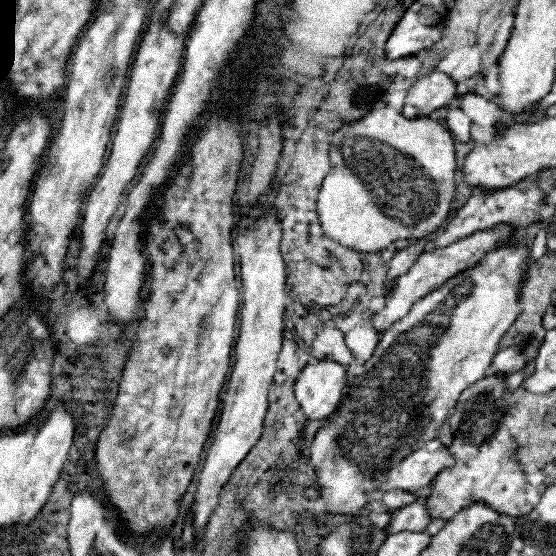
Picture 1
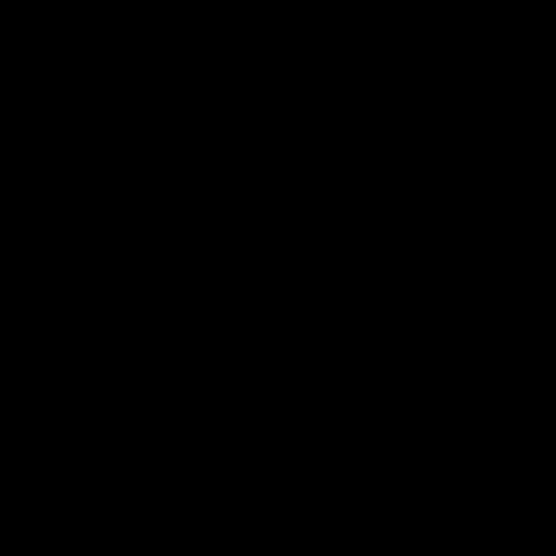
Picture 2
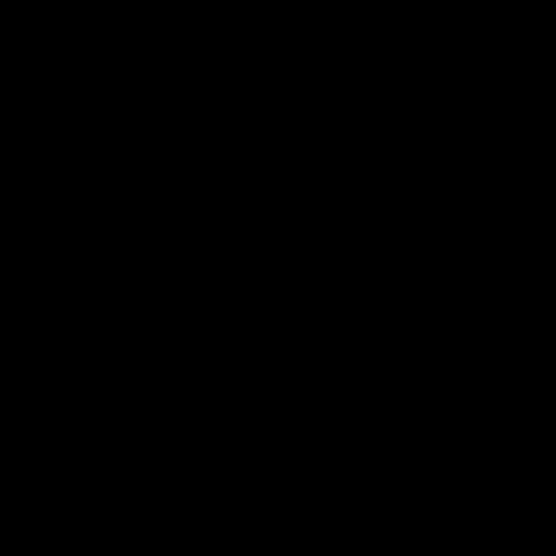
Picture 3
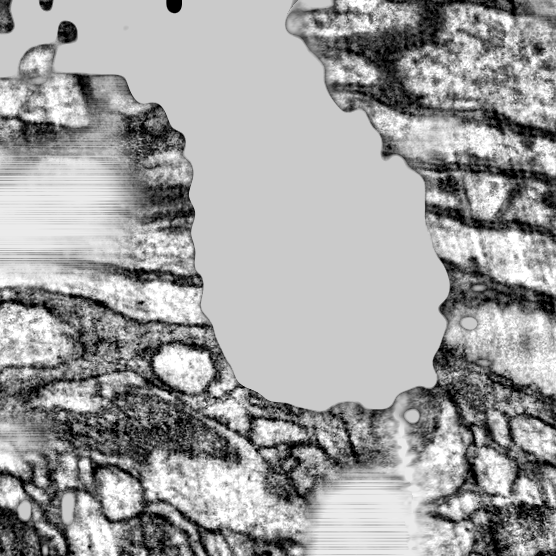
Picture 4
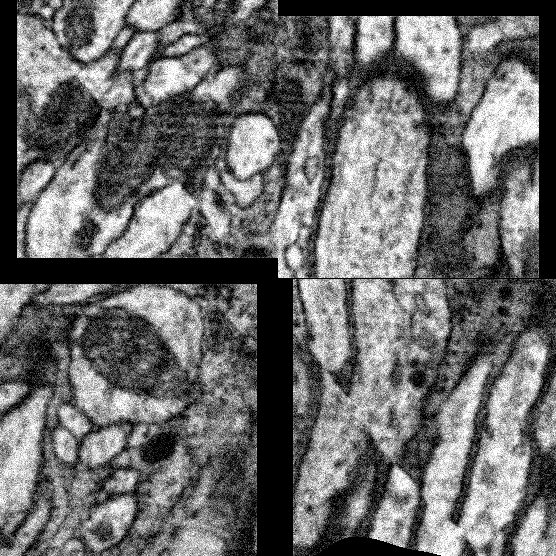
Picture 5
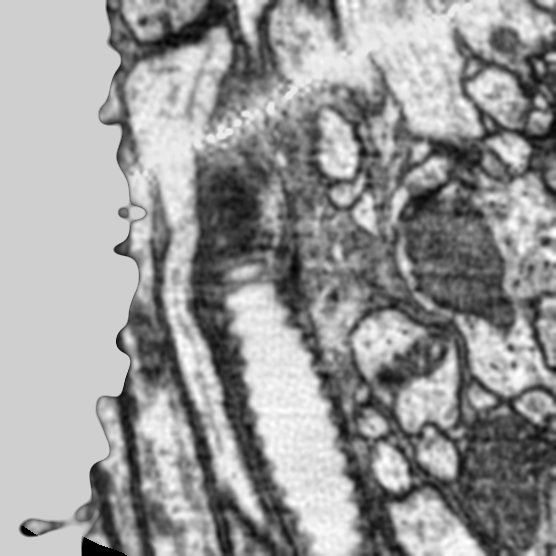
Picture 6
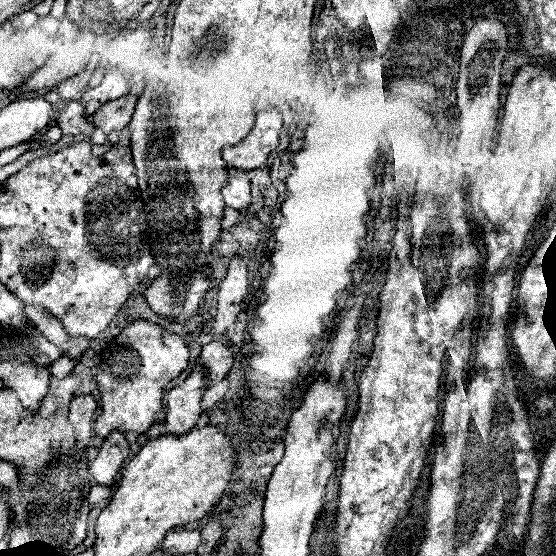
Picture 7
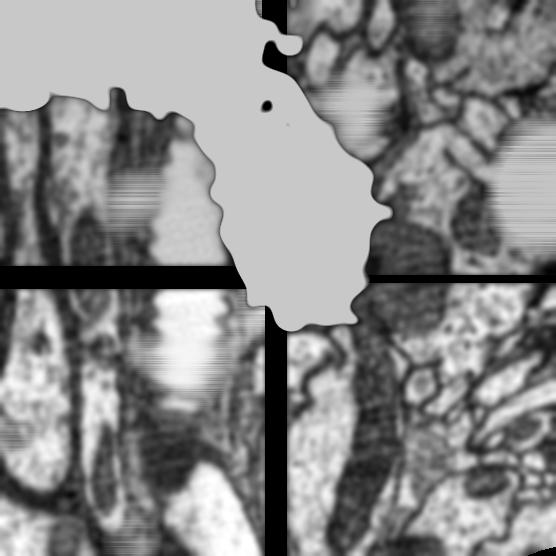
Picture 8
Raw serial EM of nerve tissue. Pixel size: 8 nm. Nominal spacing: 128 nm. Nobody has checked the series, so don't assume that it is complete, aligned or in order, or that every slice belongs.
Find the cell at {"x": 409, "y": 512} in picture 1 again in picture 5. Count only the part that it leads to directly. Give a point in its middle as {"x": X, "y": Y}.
{"x": 136, "y": 55}

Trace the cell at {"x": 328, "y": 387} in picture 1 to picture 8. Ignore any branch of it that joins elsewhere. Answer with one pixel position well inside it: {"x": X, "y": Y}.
{"x": 300, "y": 353}

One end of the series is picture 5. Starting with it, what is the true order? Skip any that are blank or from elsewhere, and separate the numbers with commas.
5, 1, 4, 6, 8, 7

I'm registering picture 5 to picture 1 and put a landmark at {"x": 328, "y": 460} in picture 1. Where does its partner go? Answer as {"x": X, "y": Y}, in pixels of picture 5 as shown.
{"x": 248, "y": 82}

